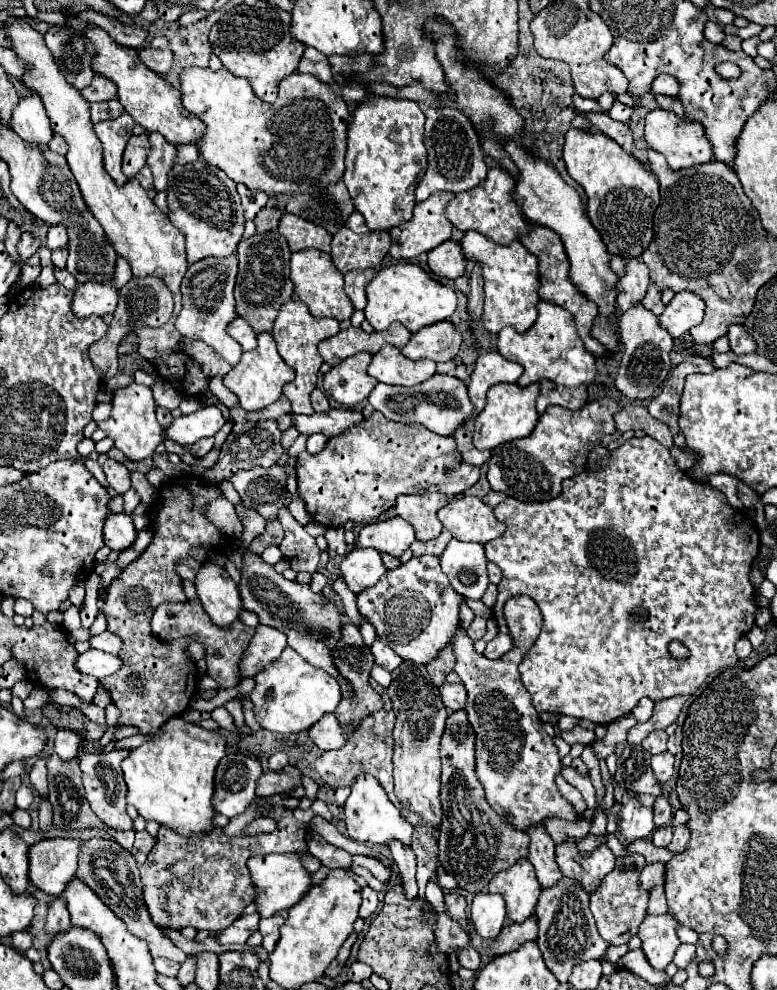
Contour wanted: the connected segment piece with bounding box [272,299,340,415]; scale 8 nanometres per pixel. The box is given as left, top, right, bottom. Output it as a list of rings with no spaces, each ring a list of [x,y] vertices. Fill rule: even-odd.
[[[288,301],[284,307],[280,307],[278,317],[274,321],[274,329],[272,329],[272,337],[278,345],[278,353],[280,357],[284,357],[286,365],[294,369],[296,377],[292,383],[284,385],[284,395],[288,397],[288,401],[292,403],[292,411],[294,413],[302,413],[302,415],[312,415],[314,409],[310,405],[310,393],[314,391],[318,380],[318,369],[322,365],[322,357],[318,355],[318,343],[336,335],[340,331],[340,325],[336,319],[314,319],[308,313],[308,307],[302,301]]]

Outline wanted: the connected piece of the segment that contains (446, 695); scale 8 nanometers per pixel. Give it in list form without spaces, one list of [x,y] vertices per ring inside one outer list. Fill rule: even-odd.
[[[444,683],[440,687],[440,699],[444,703],[444,707],[448,711],[458,711],[458,709],[464,709],[466,705],[466,689],[462,685],[450,685],[450,683]]]

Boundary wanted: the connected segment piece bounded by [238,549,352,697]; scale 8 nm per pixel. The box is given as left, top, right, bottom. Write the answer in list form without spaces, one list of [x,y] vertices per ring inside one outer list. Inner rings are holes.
[[[246,549],[242,555],[242,581],[238,585],[238,591],[242,597],[244,609],[254,611],[260,617],[262,625],[280,629],[288,637],[288,645],[294,651],[298,651],[298,655],[302,655],[314,667],[320,667],[328,671],[332,677],[336,677],[344,697],[352,695],[350,683],[340,677],[340,673],[332,665],[332,655],[330,655],[332,645],[340,639],[340,627],[342,627],[340,623],[342,615],[338,613],[338,607],[334,603],[330,601],[322,603],[322,595],[312,593],[308,585],[286,581],[280,573],[274,571],[272,565],[264,563],[250,549]]]

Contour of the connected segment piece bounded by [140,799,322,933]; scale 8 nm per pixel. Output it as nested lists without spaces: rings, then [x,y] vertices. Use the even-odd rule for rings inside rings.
[[[266,799],[264,803],[252,803],[252,807],[244,811],[244,815],[236,815],[228,821],[228,825],[212,829],[208,835],[204,835],[204,839],[184,839],[184,835],[174,835],[174,831],[168,831],[168,827],[160,827],[156,845],[150,851],[148,861],[140,867],[140,875],[144,881],[144,901],[148,905],[148,911],[154,923],[160,925],[162,929],[170,929],[170,927],[182,929],[186,925],[192,925],[194,929],[208,929],[212,933],[224,931],[228,925],[234,923],[234,919],[242,915],[244,907],[254,901],[254,887],[250,883],[250,873],[246,867],[246,861],[250,857],[266,855],[266,853],[300,853],[304,855],[303,866],[310,874],[322,867],[322,863],[308,853],[306,831],[308,831],[308,823],[298,821],[290,809],[282,805],[270,805]],[[268,813],[272,813],[278,819],[276,831],[268,835],[258,835],[258,837],[246,837],[242,833],[246,823],[250,823],[258,815],[268,815]]]

